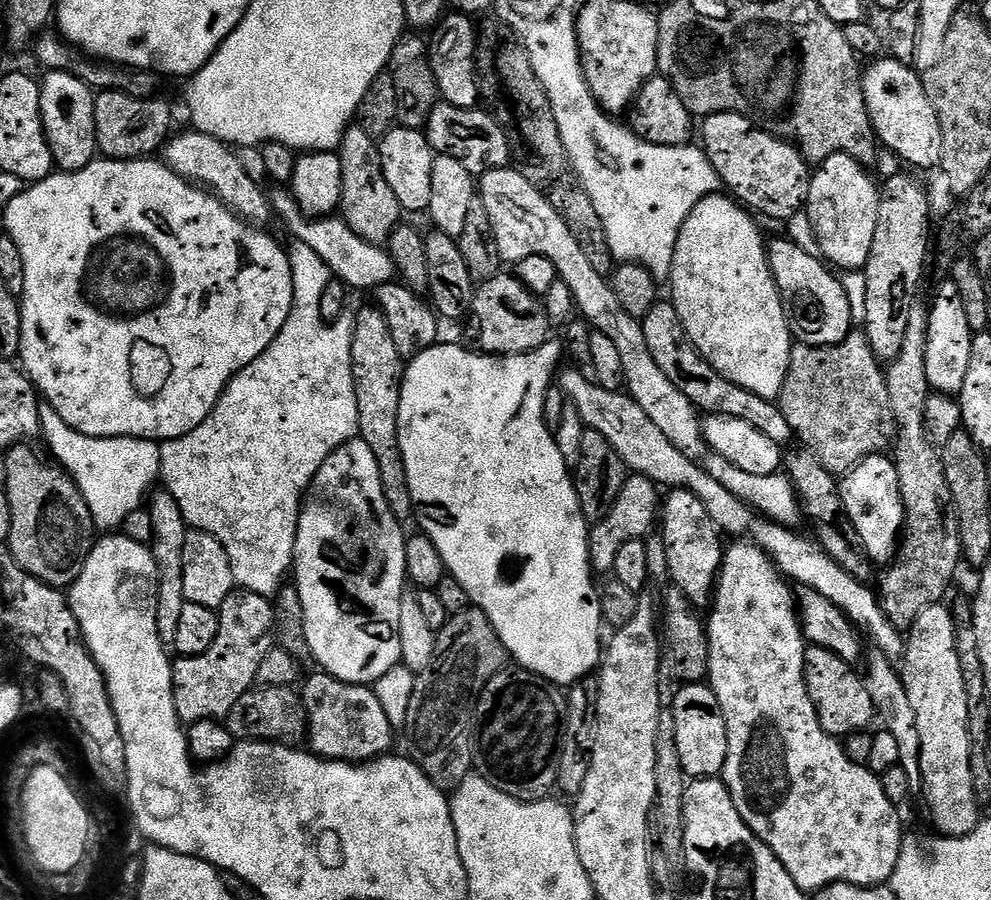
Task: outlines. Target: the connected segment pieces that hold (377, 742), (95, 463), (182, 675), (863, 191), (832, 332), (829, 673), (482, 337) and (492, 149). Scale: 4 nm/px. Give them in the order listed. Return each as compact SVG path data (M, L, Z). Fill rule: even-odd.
M323 670L317 673L317 676L310 677L308 681L305 679L302 687L304 709L308 715L306 744L312 755L323 756L326 760L345 760L347 764L362 764L365 760L376 760L379 756L391 753L394 726L390 718L386 718L386 710L382 710L373 689L362 684L342 682Z
M47 402L40 405L40 436L52 451L51 459L78 486L101 533L119 529L126 517L145 503L146 497L153 491L152 483L160 480L160 444L157 441L129 436L109 440L87 436L66 426Z
M234 590L218 609L218 638L206 654L181 656L172 665L172 693L180 723L187 726L203 720L223 721L234 710L234 702L242 694L253 691L258 666L274 646L276 614L267 596Z
M834 154L826 158L812 172L806 213L808 212L808 220L812 223L812 232L816 235L816 244L820 247L819 255L833 269L845 268L848 272L859 273L868 265L870 245L874 242L874 230L878 226L878 206L880 205L877 181L872 181L868 177L868 172L869 169L865 165L859 164L857 160L846 154Z
M776 240L767 245L768 265L772 267L772 276L780 291L780 297L784 303L784 313L788 316L788 328L792 332L793 341L810 346L830 346L842 342L853 331L852 304L848 301L848 292L844 284L839 280L837 273L819 255L807 252L799 248L792 240Z
M805 647L804 681L816 707L818 722L822 722L822 730L837 738L865 731L876 716L874 702L870 702L870 690L866 690L861 673L856 671L853 665L842 662L838 654L830 654L830 650Z
M502 270L494 278L483 281L477 287L476 295L472 298L472 307L466 317L468 336L481 353L493 358L511 358L520 356L524 352L533 352L547 344L550 339L550 325L548 315L544 309L541 297L533 294L511 271Z
M438 102L434 110L430 110L426 125L426 135L433 152L462 162L474 178L485 176L490 170L509 167L514 160L514 149L508 141L506 128L490 113L480 111L479 107L459 108Z

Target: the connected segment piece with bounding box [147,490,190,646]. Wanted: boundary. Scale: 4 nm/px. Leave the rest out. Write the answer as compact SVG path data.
M167 490L153 491L147 509L151 521L154 522L154 538L150 547L154 562L158 566L158 578L160 579L158 586L158 634L165 646L171 646L174 642L174 633L178 630L178 622L182 618L182 606L186 603L182 586L182 550L186 546L186 538L190 529L182 518L182 510L178 510L178 502L174 502L174 498Z

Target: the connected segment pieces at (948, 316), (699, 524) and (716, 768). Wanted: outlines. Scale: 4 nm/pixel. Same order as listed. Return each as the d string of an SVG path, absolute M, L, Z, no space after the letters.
M945 279L945 284L936 292L932 300L932 309L928 312L928 329L924 332L924 348L922 355L926 358L926 378L932 392L941 392L947 396L959 397L967 370L970 366L970 346L974 333L970 323L966 319L965 307L962 304L962 296L952 279Z
M673 488L667 493L666 499L662 504L662 528L664 524L664 560L668 563L668 576L672 579L671 583L682 594L688 596L688 601L694 605L697 610L704 610L712 603L712 593L716 586L716 578L720 574L720 567L724 561L726 551L725 541L722 539L722 533L716 524L706 514L706 506L690 494L690 490L685 488Z
M707 683L685 684L675 689L676 697L672 700L672 724L670 730L678 742L678 754L682 758L682 770L689 778L716 778L726 766L726 718L722 718L722 706Z

